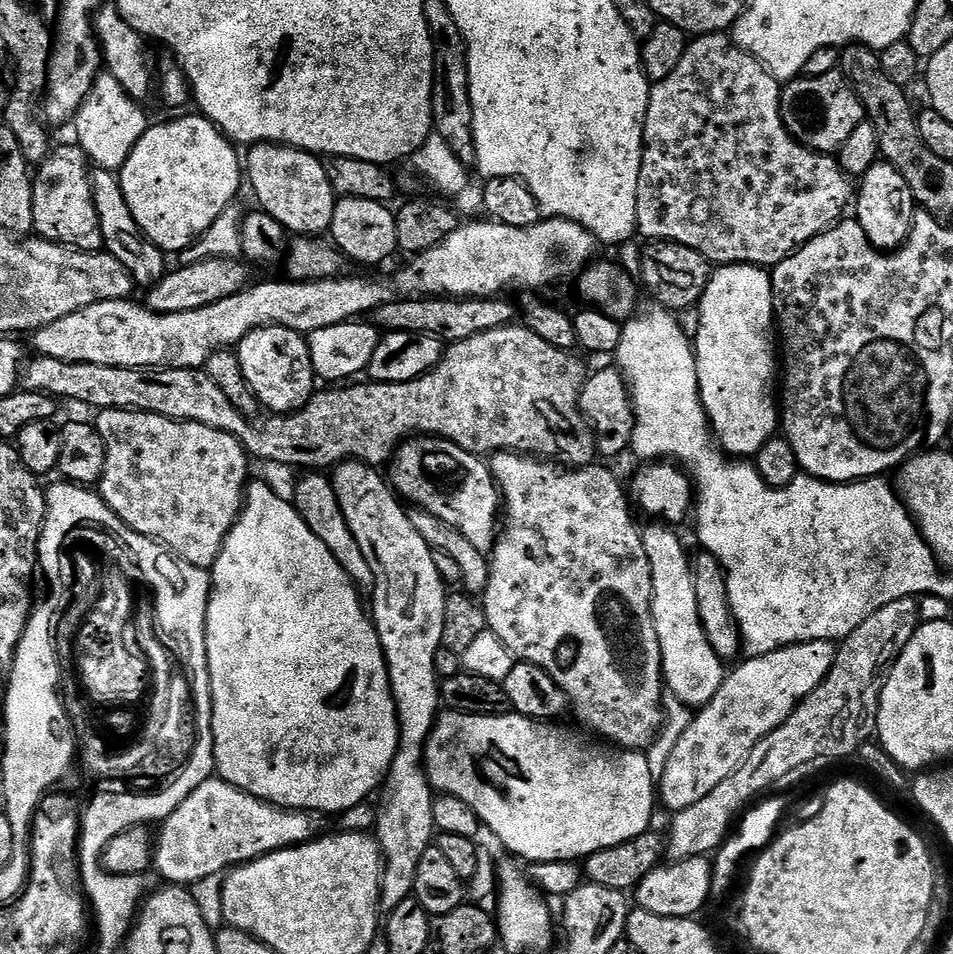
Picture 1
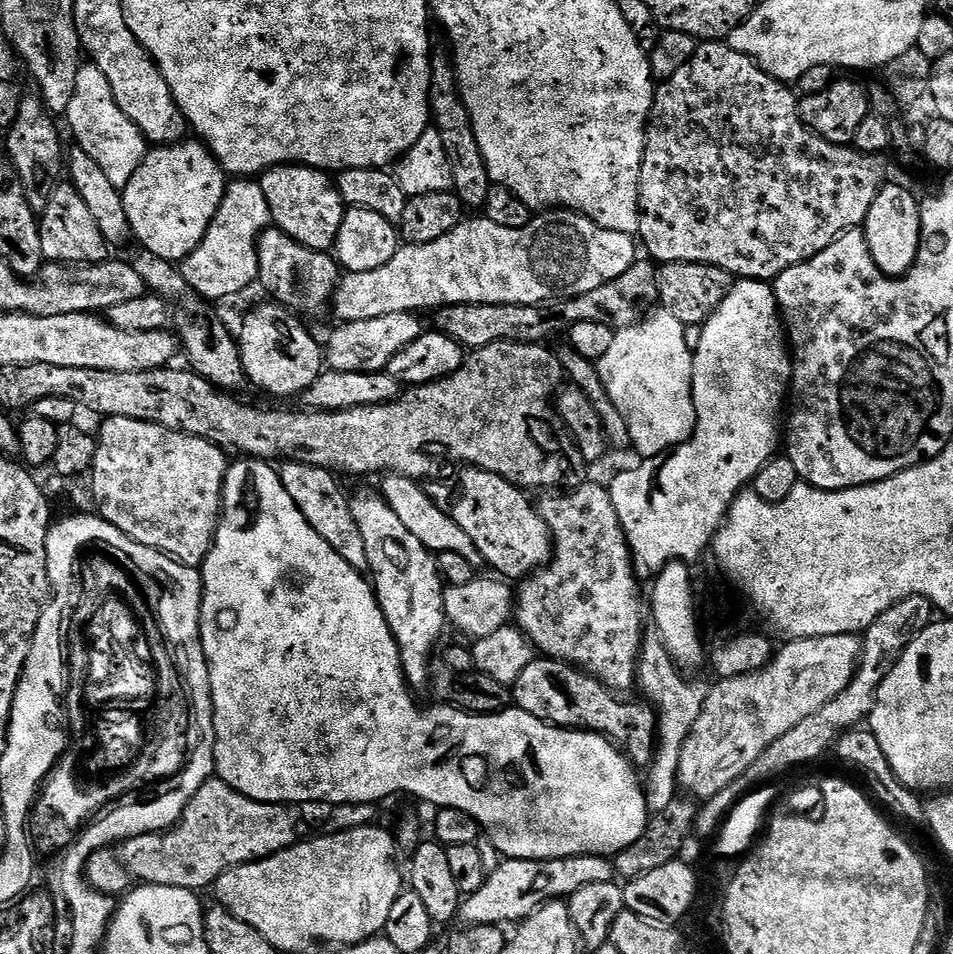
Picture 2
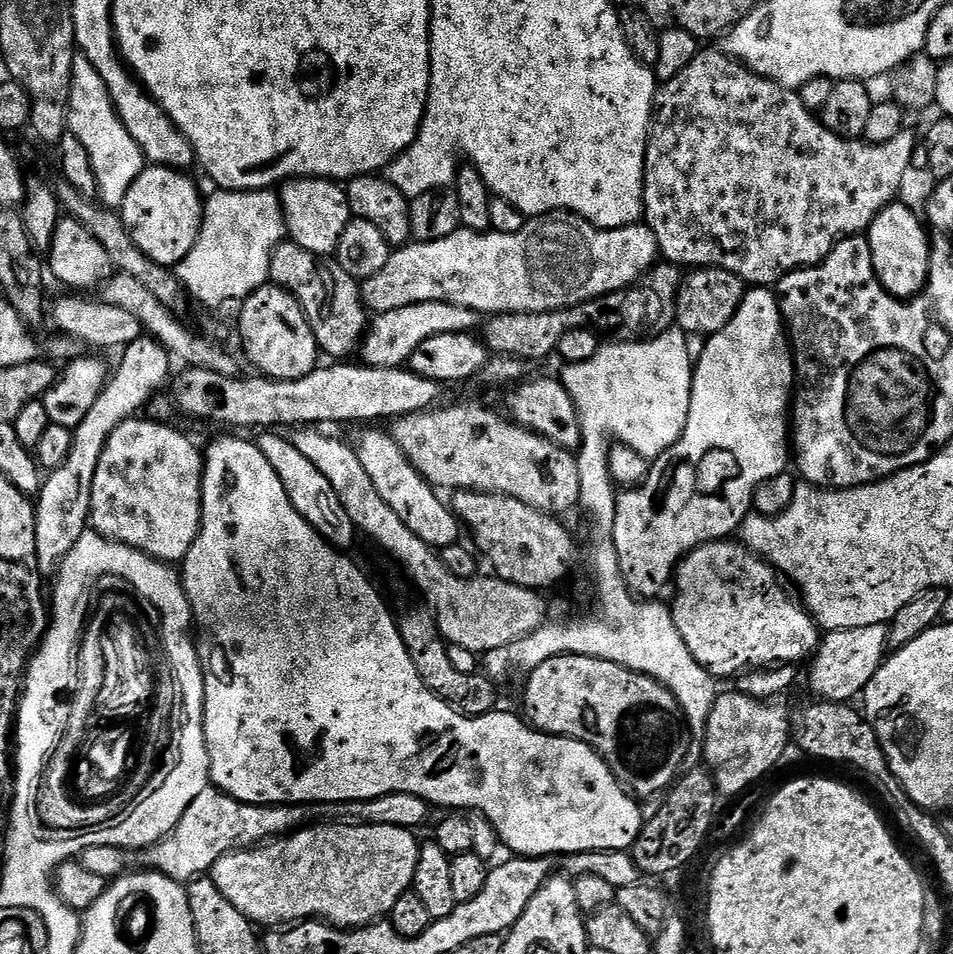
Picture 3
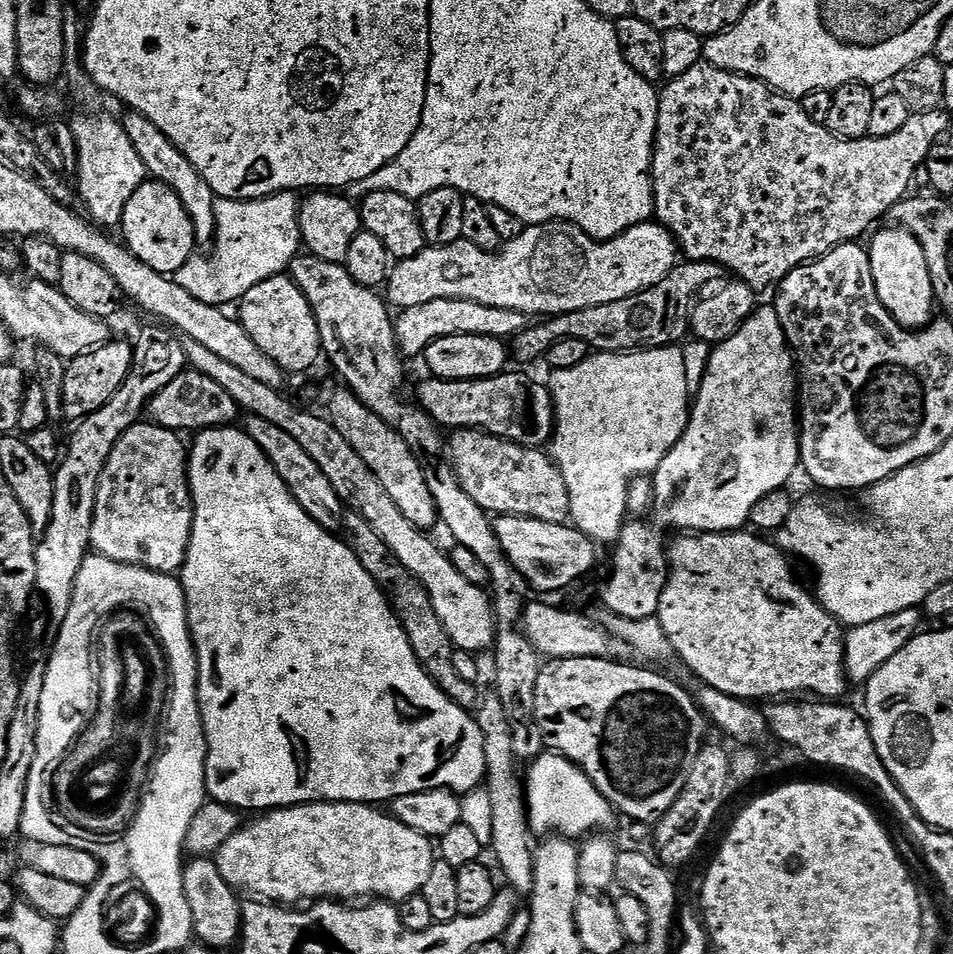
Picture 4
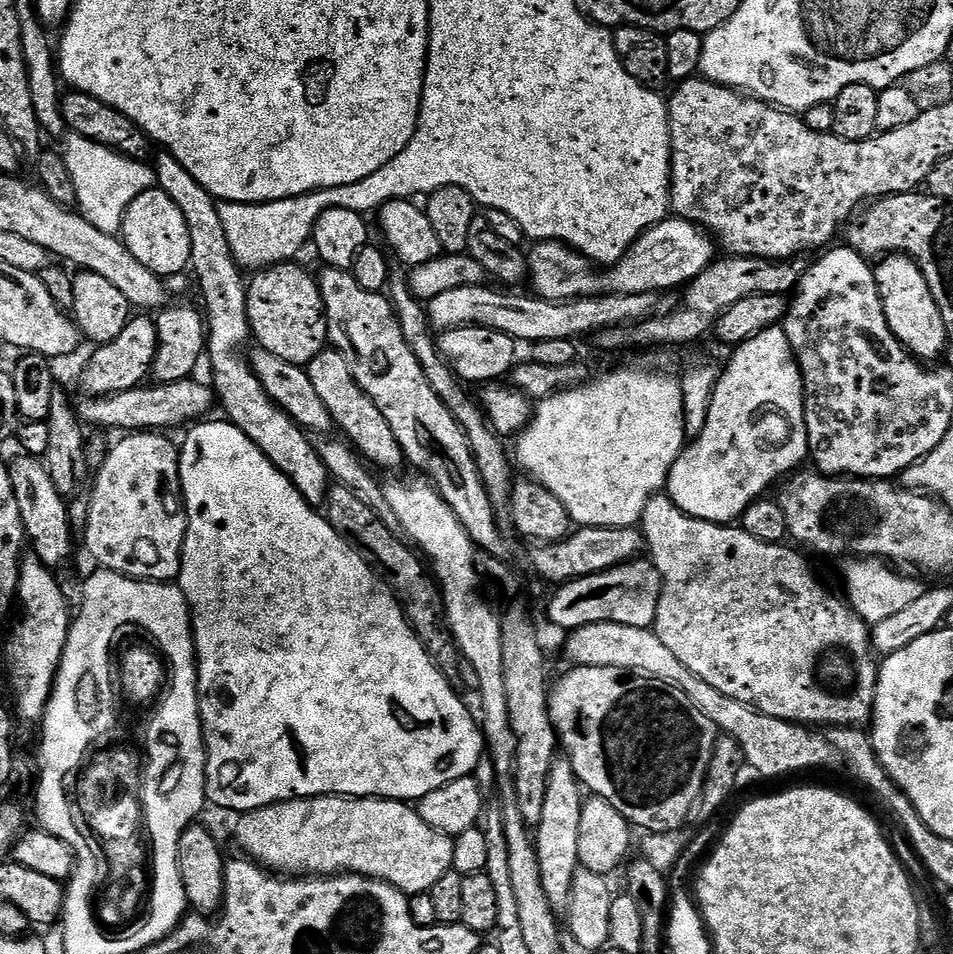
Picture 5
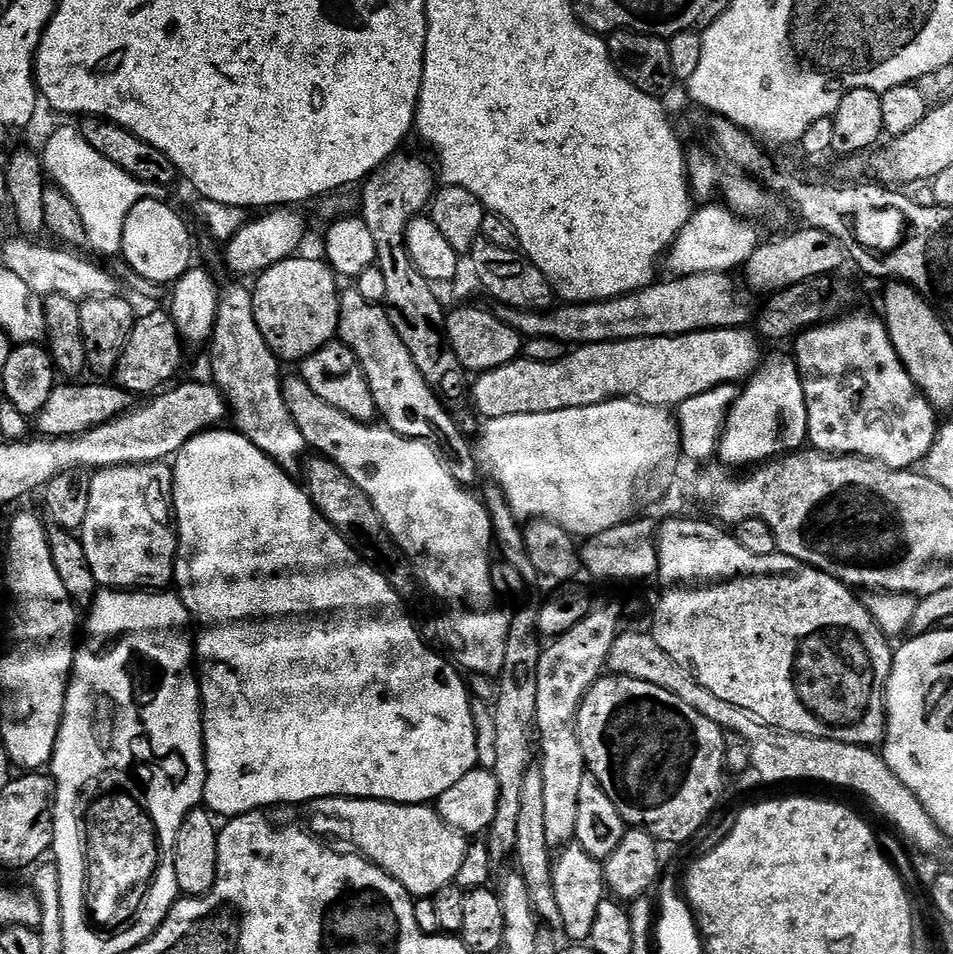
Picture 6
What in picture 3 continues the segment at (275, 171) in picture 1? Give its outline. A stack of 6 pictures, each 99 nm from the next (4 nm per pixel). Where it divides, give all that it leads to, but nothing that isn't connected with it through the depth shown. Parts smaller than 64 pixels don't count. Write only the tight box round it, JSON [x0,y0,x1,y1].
[279,178,354,257]

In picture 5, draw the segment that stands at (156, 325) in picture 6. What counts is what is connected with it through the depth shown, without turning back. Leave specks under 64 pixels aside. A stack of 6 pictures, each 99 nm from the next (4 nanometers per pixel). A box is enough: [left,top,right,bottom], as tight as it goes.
[80,314,158,397]

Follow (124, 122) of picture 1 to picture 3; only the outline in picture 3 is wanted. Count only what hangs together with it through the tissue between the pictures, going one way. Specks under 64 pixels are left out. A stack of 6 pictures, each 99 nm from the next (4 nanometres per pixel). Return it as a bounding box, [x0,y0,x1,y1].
[68,58,146,210]

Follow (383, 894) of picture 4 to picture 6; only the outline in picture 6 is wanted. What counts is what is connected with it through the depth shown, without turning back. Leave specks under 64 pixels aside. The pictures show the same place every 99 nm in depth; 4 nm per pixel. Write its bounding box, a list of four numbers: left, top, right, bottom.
[311,796,470,898]

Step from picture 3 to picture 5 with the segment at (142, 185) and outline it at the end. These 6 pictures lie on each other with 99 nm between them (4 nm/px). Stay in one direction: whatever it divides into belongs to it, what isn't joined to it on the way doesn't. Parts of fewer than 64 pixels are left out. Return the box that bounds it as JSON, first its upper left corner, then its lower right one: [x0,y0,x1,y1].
[122,186,192,278]

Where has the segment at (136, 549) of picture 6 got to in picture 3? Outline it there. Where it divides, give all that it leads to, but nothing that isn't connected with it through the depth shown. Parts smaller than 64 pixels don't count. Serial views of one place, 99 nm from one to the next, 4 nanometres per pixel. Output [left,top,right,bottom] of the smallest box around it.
[90,418,204,562]

